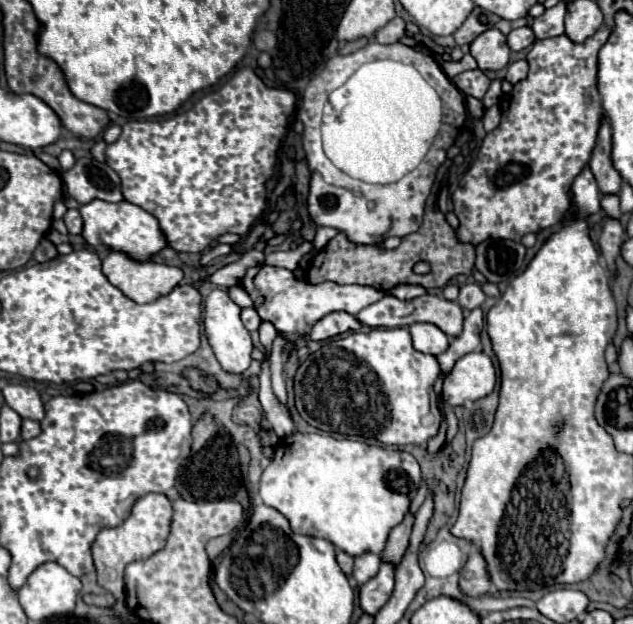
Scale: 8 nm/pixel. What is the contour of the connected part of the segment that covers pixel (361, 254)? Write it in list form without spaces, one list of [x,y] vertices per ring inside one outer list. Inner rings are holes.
[[[434,194],[434,196],[430,196],[430,200],[426,204],[424,224],[420,226],[418,232],[404,236],[402,244],[398,248],[384,250],[378,246],[354,244],[346,238],[346,234],[340,232],[312,260],[306,278],[312,284],[332,280],[338,284],[364,284],[364,286],[372,286],[382,292],[386,292],[398,284],[420,284],[428,290],[428,288],[442,288],[448,284],[450,278],[454,278],[458,274],[472,274],[472,270],[474,270],[474,246],[458,240],[454,228],[446,222],[446,216],[438,210],[436,194]],[[418,260],[428,260],[432,264],[432,272],[426,276],[416,276],[412,272],[412,266]]]

